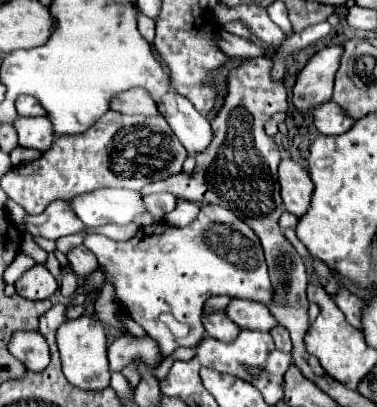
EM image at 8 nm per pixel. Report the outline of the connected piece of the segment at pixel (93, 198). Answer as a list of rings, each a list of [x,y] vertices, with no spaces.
[[[99,189],[85,193],[83,197],[75,197],[71,207],[89,227],[107,223],[129,225],[135,221],[135,217],[147,213],[143,199],[143,193],[133,189]]]

